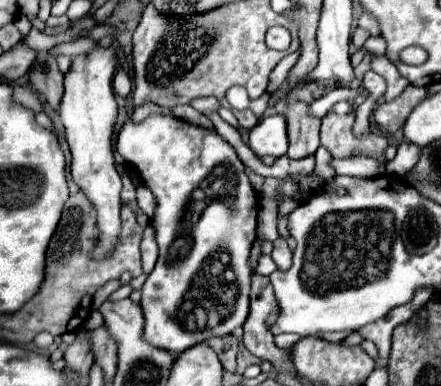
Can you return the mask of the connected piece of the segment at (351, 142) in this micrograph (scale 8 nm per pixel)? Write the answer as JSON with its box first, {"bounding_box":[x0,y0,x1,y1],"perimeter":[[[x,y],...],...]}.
{"bounding_box":[320,103,388,169],"perimeter":[[[336,103],[326,117],[322,119],[320,127],[320,141],[336,159],[348,157],[374,157],[378,159],[380,169],[386,167],[384,151],[388,147],[388,139],[382,135],[368,135],[364,139],[356,139],[352,135],[354,111],[348,103]]]}

